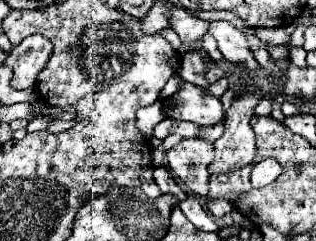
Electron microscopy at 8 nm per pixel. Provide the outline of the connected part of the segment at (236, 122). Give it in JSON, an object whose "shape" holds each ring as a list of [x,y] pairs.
{"shape":[[[241,80],[237,86],[239,86],[239,94],[235,96],[231,108],[227,110],[225,131],[213,144],[215,159],[209,165],[210,174],[225,173],[229,168],[239,168],[239,166],[251,164],[255,160],[255,132],[251,128],[251,118],[255,114],[255,106],[263,100],[263,92],[261,92],[261,88],[251,86],[247,80]]]}

